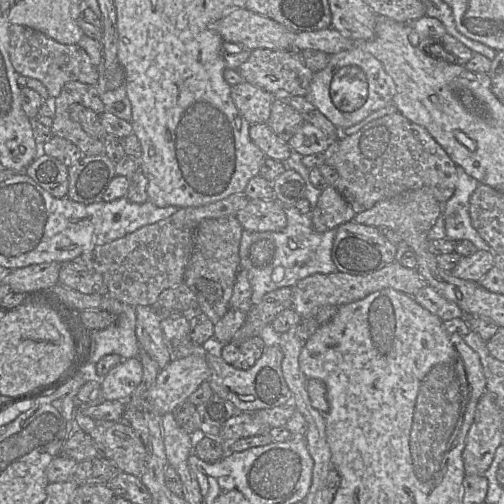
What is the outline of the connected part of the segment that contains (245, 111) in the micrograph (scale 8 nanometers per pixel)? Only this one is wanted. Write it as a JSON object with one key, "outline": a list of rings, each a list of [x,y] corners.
{"outline":[[[243,81],[231,87],[231,97],[239,112],[251,125],[268,122],[275,95]]]}

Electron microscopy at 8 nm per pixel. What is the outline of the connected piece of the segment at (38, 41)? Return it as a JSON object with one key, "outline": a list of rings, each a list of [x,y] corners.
{"outline":[[[10,24],[9,39],[10,62],[16,73],[39,80],[46,87],[51,100],[60,95],[68,82],[78,81],[96,86],[98,68],[78,44],[59,43],[38,30],[18,24]]]}

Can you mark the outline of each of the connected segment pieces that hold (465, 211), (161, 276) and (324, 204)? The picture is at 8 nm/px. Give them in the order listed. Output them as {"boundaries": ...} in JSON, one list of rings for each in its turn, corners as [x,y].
{"boundaries":[[[[457,165],[456,174],[455,191],[442,208],[446,238],[451,241],[469,240],[478,250],[491,251],[490,246],[472,226],[469,213],[470,196],[480,185],[480,182],[469,176],[462,167]]],[[[245,194],[229,197],[200,207],[179,208],[166,219],[142,226],[121,238],[96,246],[86,256],[100,273],[108,288],[108,295],[123,303],[136,306],[156,307],[160,293],[184,282],[184,272],[194,246],[198,225],[205,219],[225,216],[236,217],[237,212],[248,204]]],[[[327,186],[320,194],[310,217],[316,232],[323,233],[350,222],[355,212],[334,186]]]]}

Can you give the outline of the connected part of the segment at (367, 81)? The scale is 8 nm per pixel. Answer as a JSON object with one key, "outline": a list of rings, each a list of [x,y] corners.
{"outline":[[[359,45],[330,55],[326,67],[315,72],[305,97],[334,126],[346,129],[392,104],[396,88],[382,63]]]}

